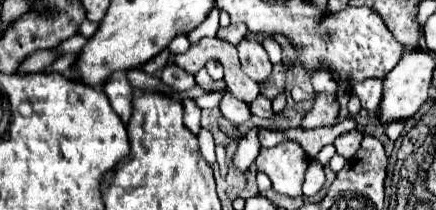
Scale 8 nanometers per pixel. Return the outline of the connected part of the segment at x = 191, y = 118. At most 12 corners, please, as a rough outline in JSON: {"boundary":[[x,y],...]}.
{"boundary":[[185,98],[185,126],[193,134],[201,128],[201,110],[193,98]]}

